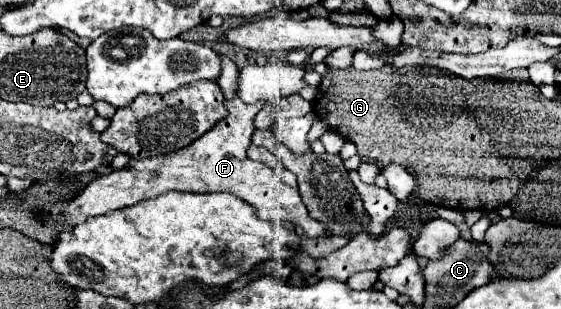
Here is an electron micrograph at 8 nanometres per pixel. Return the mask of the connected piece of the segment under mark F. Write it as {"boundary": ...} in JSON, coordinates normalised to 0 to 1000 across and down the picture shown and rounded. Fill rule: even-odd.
{"boundary":[[[421,294],[410,333],[403,333],[406,372],[392,385],[392,398],[385,398],[357,450],[342,456],[335,476],[310,495],[260,508],[260,515],[232,515],[225,540],[200,553],[193,566],[182,566],[168,579],[164,592],[157,592],[153,618],[143,625],[132,644],[132,657],[121,657],[121,663],[111,657],[107,670],[100,670],[100,702],[125,728],[139,728],[157,702],[185,696],[193,683],[239,663],[253,644],[289,631],[303,612],[335,618],[335,625],[403,618],[446,657],[460,683],[463,709],[471,715],[517,715],[531,728],[535,741],[542,741],[542,754],[553,773],[588,767],[585,735],[549,696],[549,676],[535,644],[531,605],[510,599],[485,540],[474,540],[471,528],[442,515],[439,489],[453,430],[449,392],[467,346],[471,346],[467,333],[446,333],[446,340],[435,333]]]}

